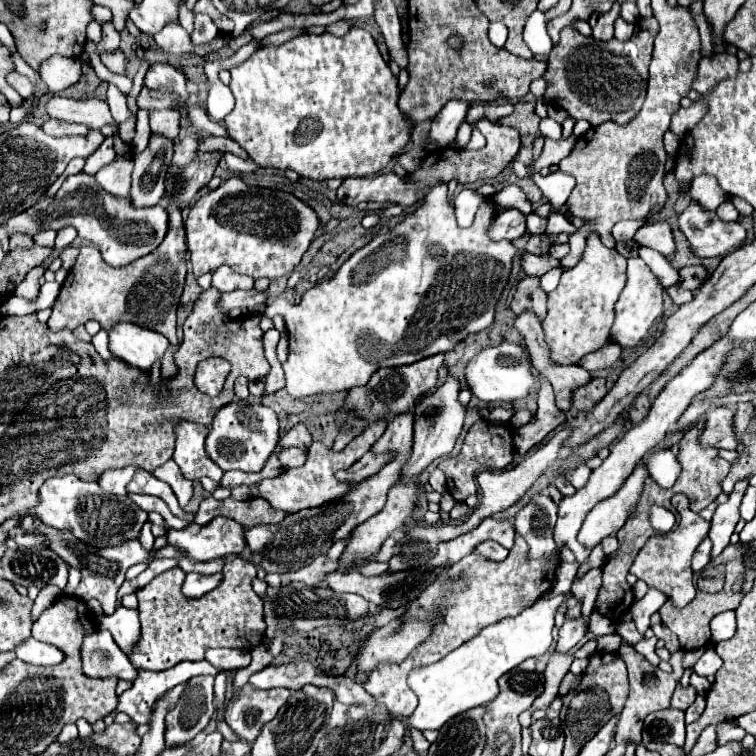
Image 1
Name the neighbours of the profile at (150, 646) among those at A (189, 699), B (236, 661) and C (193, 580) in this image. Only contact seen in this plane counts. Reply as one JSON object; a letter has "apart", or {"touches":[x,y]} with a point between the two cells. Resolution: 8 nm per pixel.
{"A":"apart","B":{"touches":[225,647]},"C":{"touches":[204,593]}}

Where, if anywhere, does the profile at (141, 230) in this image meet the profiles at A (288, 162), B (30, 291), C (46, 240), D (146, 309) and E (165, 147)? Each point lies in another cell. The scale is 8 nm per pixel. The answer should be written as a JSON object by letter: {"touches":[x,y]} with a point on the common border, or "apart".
{"A":"apart","B":"apart","C":{"touches":[44,229]},"D":{"touches":[138,257]},"E":{"touches":[141,207]}}

